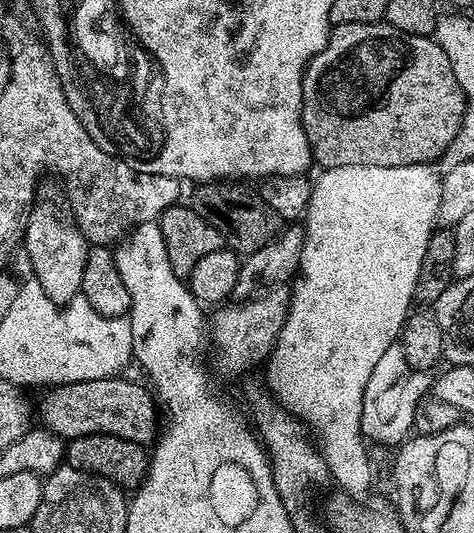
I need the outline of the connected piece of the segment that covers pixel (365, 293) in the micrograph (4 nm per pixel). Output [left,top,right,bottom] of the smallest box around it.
[266,162,442,498]

